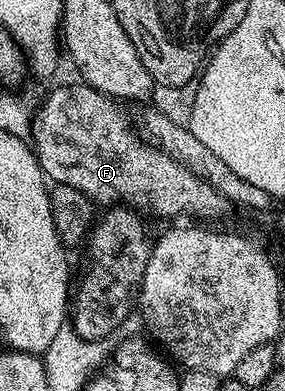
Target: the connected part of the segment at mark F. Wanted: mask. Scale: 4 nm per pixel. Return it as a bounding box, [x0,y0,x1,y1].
[32,83,228,223]

